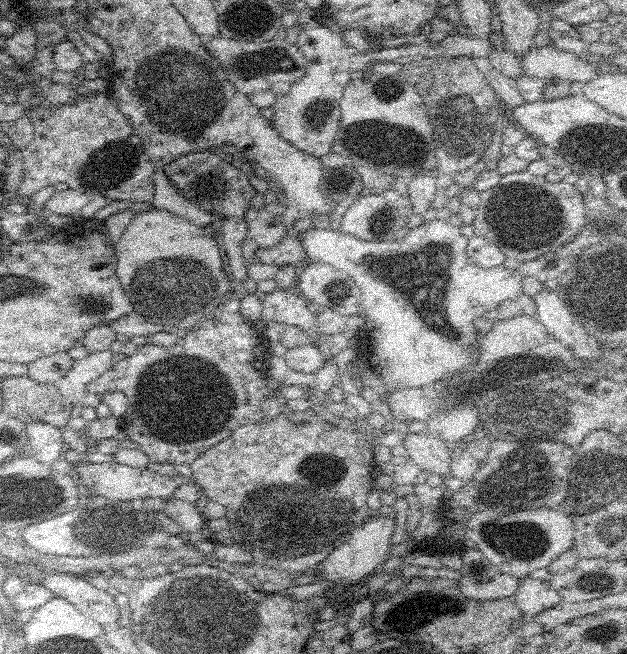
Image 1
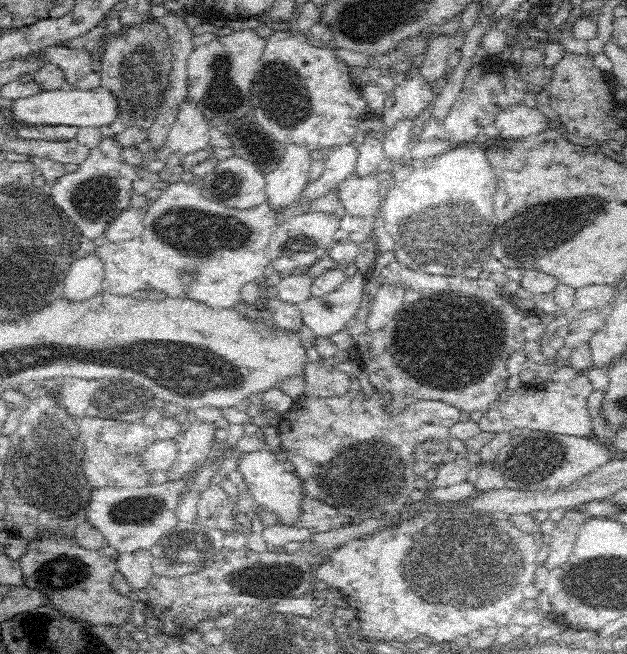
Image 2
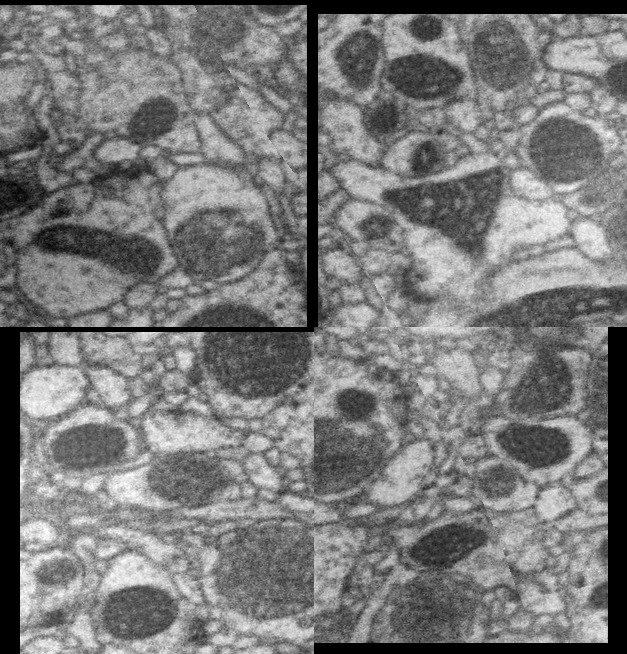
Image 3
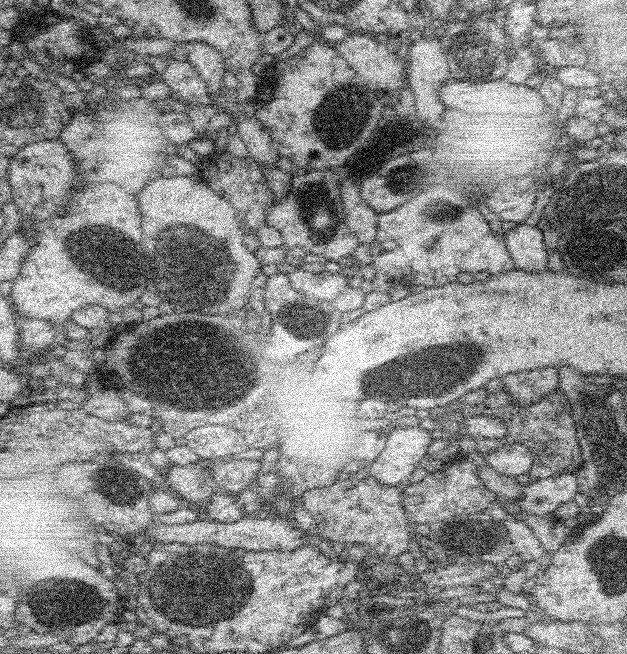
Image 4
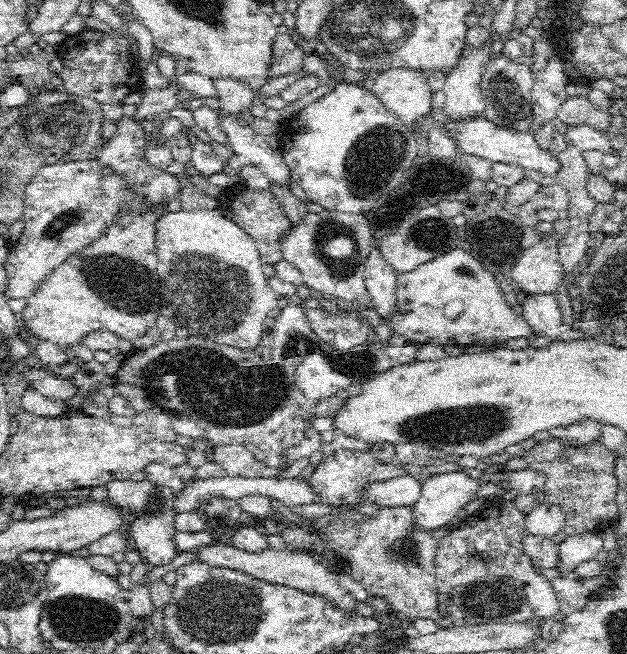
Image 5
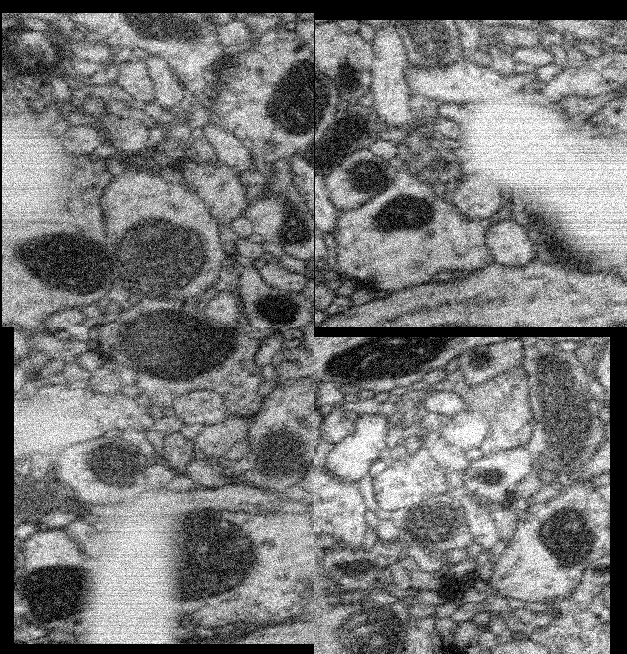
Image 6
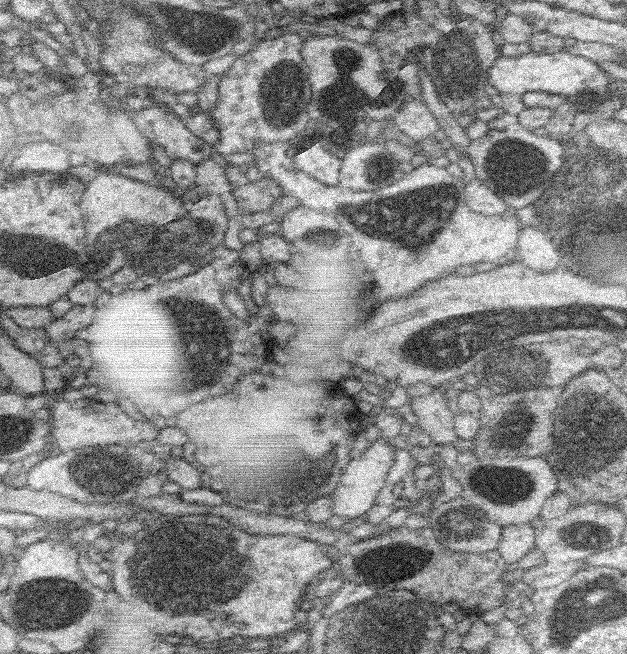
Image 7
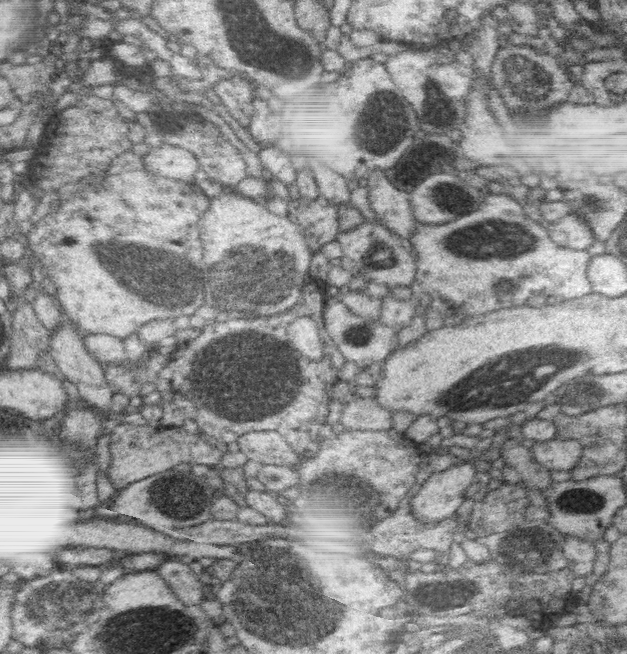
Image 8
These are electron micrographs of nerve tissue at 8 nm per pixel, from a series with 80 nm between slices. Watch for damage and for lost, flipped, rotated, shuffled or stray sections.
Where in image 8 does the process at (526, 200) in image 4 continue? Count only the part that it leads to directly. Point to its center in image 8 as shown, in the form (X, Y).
(570, 233)

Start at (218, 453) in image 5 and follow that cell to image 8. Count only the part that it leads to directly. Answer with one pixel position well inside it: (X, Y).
(356, 481)

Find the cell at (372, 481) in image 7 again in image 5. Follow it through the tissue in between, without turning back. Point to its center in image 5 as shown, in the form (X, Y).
(443, 495)

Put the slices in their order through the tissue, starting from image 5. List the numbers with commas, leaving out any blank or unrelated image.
5, 4, 6, 8, 2, 7, 3, 1

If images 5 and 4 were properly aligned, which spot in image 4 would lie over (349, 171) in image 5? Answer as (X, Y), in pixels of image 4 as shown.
(322, 128)

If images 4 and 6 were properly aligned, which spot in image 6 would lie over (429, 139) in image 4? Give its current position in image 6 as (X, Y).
(390, 127)

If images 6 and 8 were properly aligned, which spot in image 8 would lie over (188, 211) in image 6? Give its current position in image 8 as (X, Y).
(284, 237)

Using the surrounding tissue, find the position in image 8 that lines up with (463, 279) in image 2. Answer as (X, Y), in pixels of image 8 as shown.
(231, 321)

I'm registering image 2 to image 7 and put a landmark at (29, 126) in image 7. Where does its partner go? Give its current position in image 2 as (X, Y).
(539, 94)

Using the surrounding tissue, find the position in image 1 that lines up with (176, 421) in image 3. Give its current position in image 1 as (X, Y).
(104, 469)

